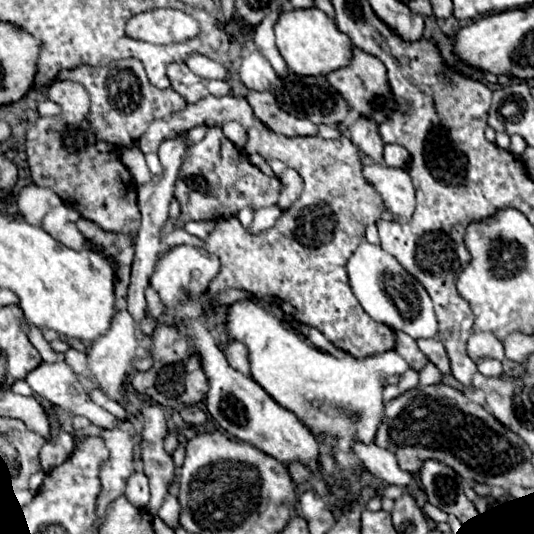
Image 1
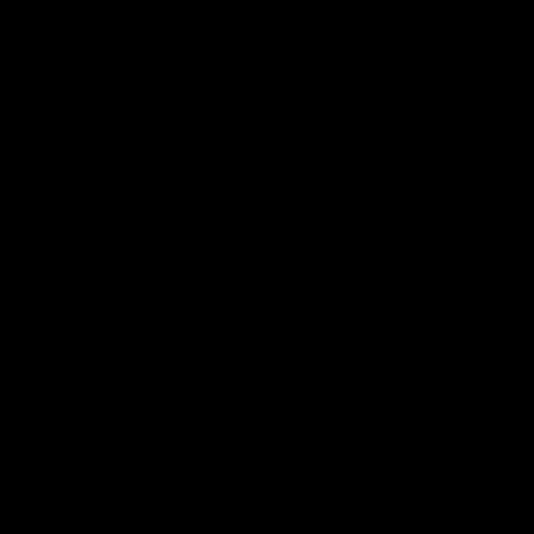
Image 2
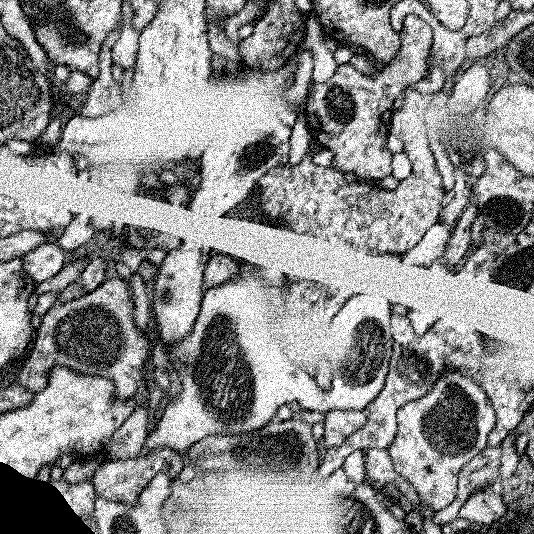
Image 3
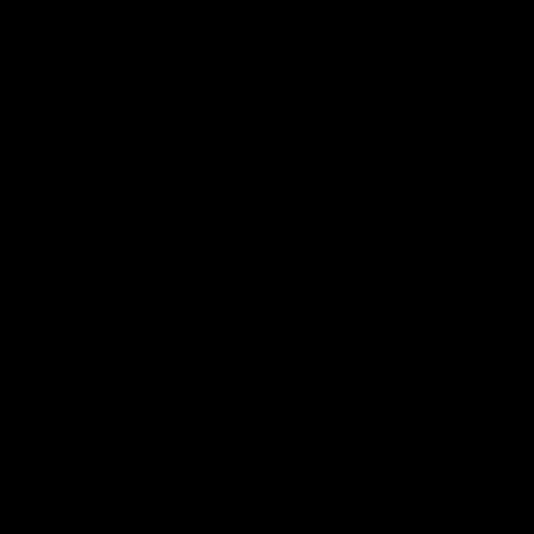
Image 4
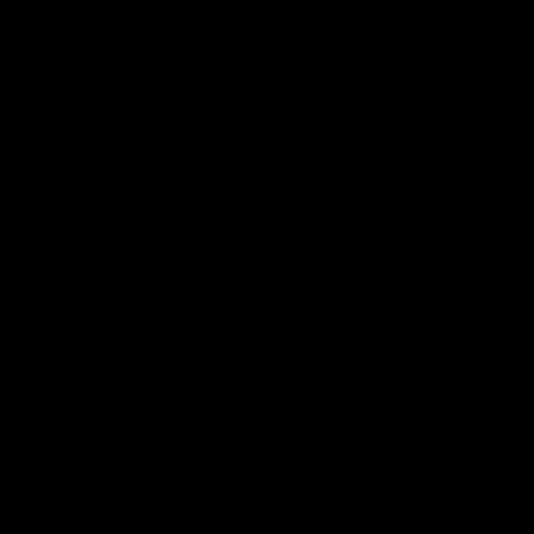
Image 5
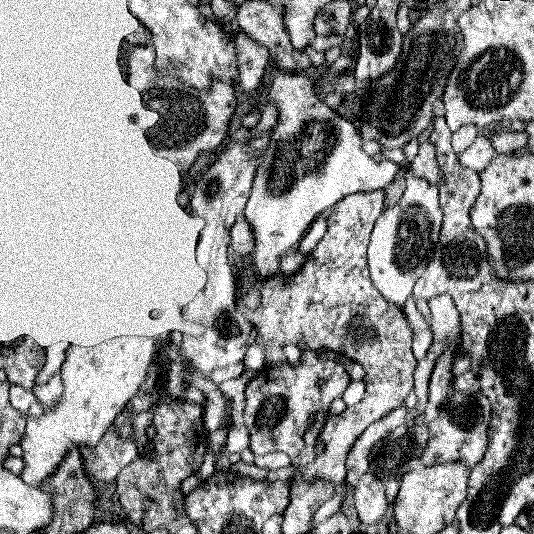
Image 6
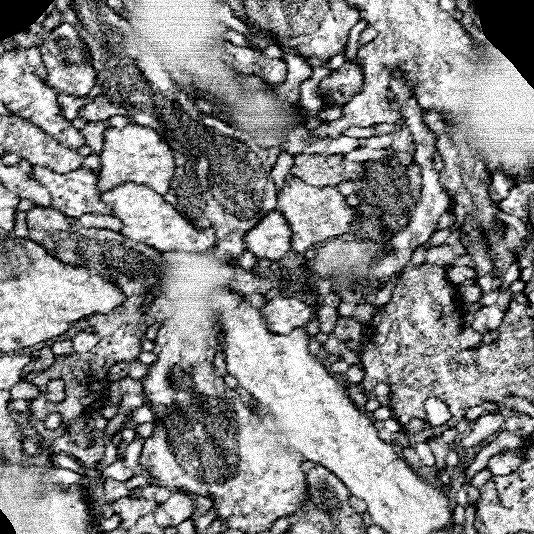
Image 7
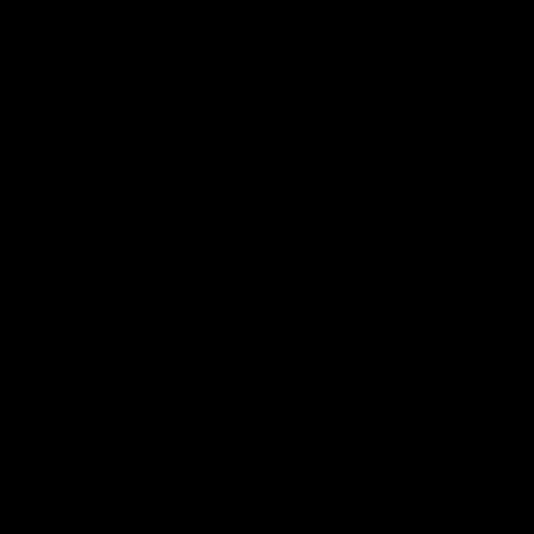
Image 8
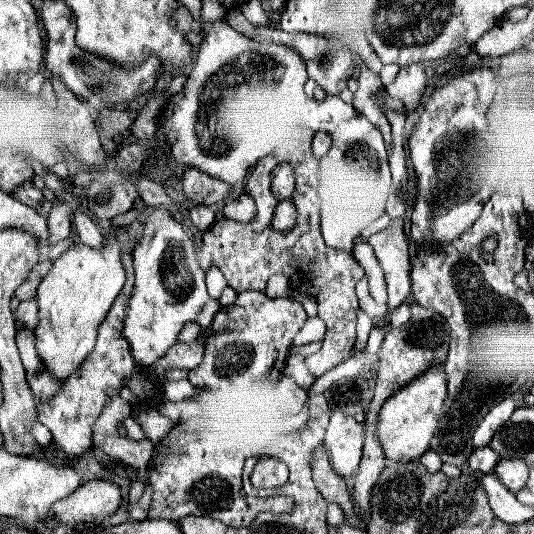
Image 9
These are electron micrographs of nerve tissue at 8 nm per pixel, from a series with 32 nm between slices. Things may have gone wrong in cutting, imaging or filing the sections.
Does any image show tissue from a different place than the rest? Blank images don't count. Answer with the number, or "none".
7

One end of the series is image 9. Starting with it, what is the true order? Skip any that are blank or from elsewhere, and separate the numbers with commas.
9, 3, 6, 1

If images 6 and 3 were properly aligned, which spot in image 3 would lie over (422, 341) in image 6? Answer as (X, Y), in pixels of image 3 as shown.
(433, 243)

